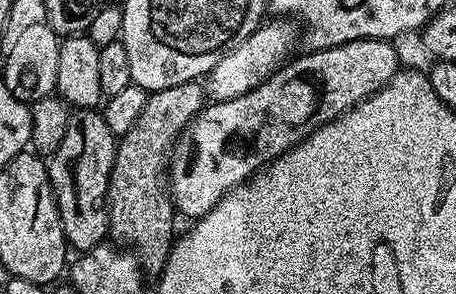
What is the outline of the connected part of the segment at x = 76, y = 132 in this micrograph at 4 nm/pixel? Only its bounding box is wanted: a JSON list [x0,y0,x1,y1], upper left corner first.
[47,109,117,252]

